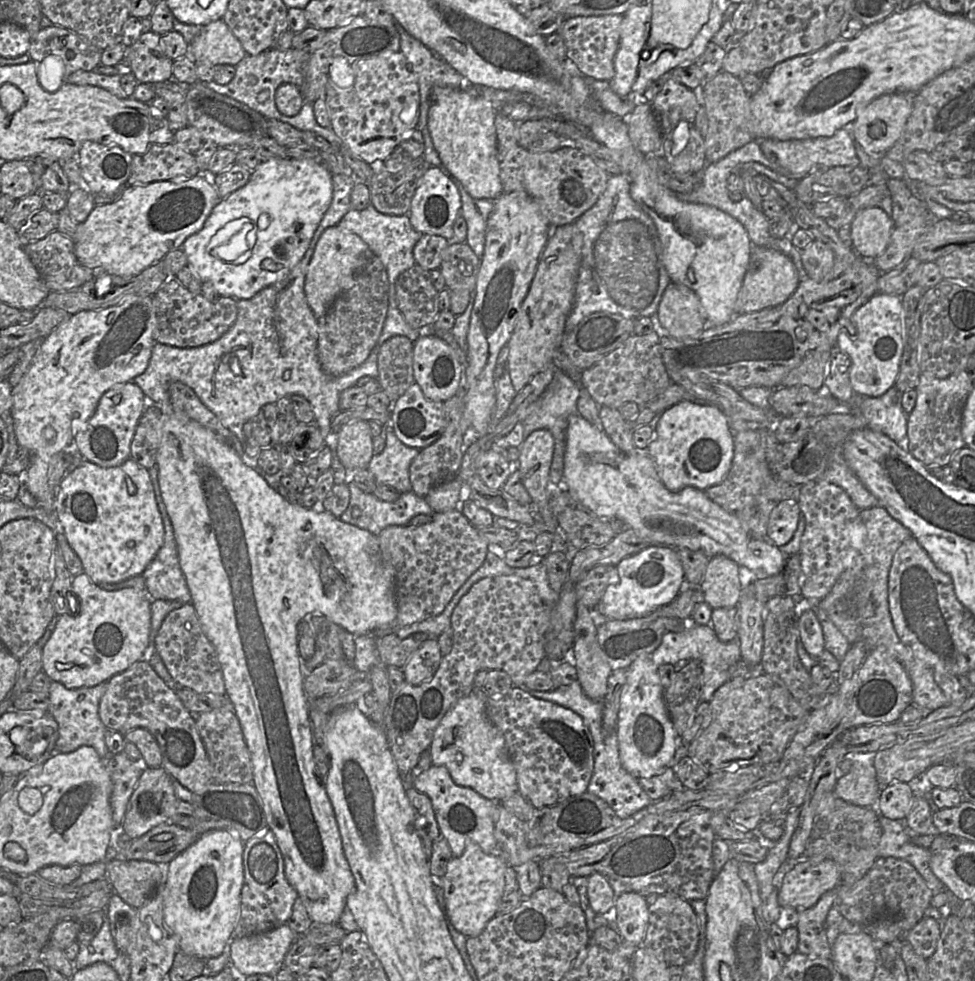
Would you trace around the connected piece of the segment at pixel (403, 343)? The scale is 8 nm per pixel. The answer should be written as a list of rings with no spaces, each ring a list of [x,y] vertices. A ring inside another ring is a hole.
[[[393,336],[380,347],[377,380],[391,402],[396,402],[415,382],[413,343],[405,336]]]

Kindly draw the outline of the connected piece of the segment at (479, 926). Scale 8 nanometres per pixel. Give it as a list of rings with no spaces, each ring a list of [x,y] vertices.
[[[467,840],[467,846],[461,856],[453,857],[447,865],[446,873],[442,877],[445,899],[445,914],[456,930],[467,938],[479,935],[491,918],[498,913],[498,907],[505,894],[506,871],[508,864],[500,854],[485,853],[473,841]]]

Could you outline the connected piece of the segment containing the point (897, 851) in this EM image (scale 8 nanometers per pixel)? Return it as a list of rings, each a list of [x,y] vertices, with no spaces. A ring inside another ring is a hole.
[[[877,802],[871,806],[879,815],[882,836],[878,845],[878,857],[894,857],[910,863],[925,880],[933,893],[946,890],[944,884],[930,868],[930,850],[912,843],[910,829],[901,821],[883,816]]]

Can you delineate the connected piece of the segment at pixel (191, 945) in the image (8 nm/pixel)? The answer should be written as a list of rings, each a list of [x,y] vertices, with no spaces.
[[[219,829],[200,835],[187,849],[168,864],[164,887],[163,918],[165,924],[177,937],[178,950],[202,959],[219,956],[239,921],[241,912],[241,891],[244,883],[244,842],[236,833]]]

